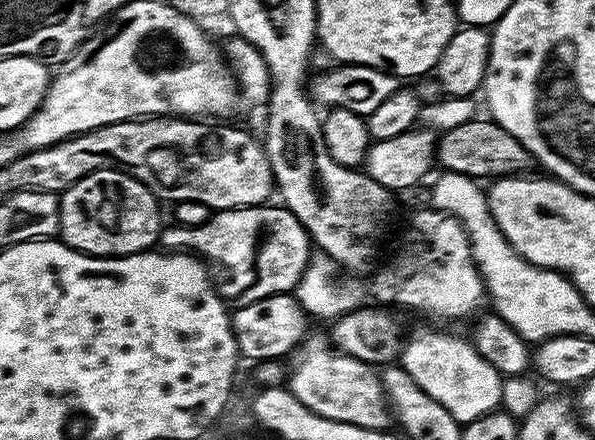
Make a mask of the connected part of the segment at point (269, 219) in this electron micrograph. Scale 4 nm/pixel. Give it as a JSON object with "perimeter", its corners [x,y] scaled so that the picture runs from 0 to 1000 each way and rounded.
{"perimeter":[[[447,459],[420,473],[360,480],[348,505],[319,518],[309,518],[299,507],[292,507],[291,518],[272,516],[267,539],[269,561],[281,573],[309,568],[319,577],[329,577],[353,602],[366,600],[378,616],[378,639],[368,645],[371,680],[387,693],[407,700],[422,695],[422,686],[435,686],[450,673],[491,666],[499,652],[509,614],[519,600],[523,539],[518,523],[503,505],[503,495],[496,495],[496,486],[484,473],[477,468],[457,473],[455,466],[457,461]]]}

